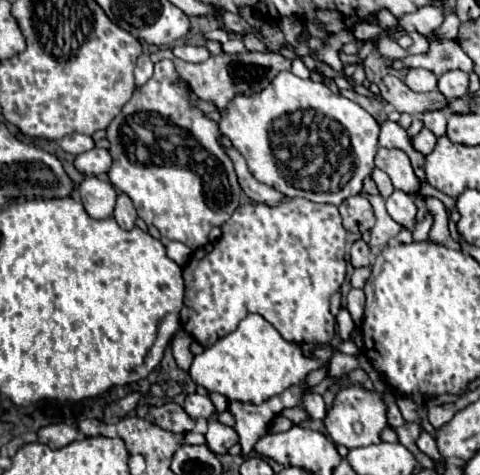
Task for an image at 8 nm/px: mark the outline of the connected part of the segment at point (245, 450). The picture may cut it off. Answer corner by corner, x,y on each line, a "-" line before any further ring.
292,386
286,392
266,400
260,406
254,404
242,404
242,402
230,402
230,412
236,418
236,432
240,436
242,444
241,455
247,458
253,454
254,444
262,434
270,430
270,422
274,416
278,416
280,410
300,406
302,404
304,390
300,386

